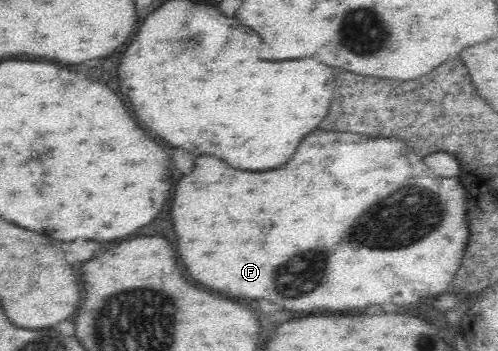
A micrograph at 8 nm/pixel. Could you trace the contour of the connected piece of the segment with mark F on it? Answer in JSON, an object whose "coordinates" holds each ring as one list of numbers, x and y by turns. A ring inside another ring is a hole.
{"coordinates":[[312,131,302,139,294,157,282,165,280,169,264,171,264,173,246,173,240,169,232,169,218,157,202,155,196,159,196,165,190,175,184,175,176,189,172,201,172,223,178,235,178,255,186,265,188,275,228,297,248,297,248,299,268,299,276,305,282,305,288,311,348,311,348,309,364,309,370,305,394,303,394,305,410,305,418,299,428,299,444,293,450,287,456,272,459,270,465,249,470,237,468,222,467,189,459,177,436,177,422,159,408,149,404,141,368,137,356,133,330,133,330,131],[404,207,412,215,404,215]]}

